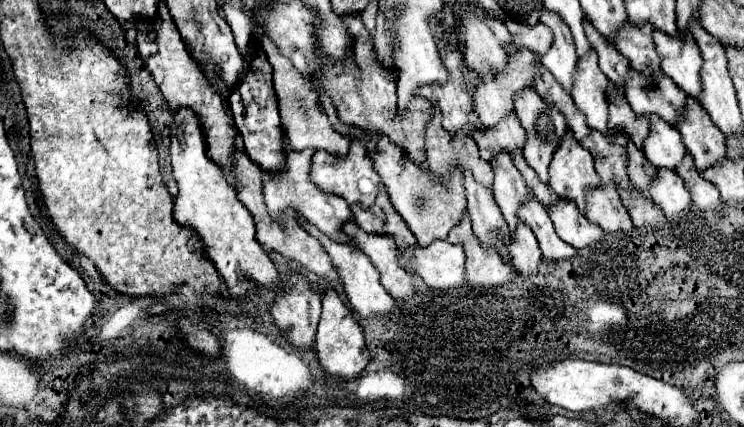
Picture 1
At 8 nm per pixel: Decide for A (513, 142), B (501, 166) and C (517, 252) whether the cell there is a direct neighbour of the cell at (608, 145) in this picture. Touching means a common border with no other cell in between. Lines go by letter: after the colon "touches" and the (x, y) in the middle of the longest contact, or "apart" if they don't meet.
A: apart
B: apart
C: apart

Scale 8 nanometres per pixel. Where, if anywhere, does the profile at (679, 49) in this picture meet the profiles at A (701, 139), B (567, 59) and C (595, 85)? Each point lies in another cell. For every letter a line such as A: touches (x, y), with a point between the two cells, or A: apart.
A: touches (694, 99)
B: apart
C: apart

